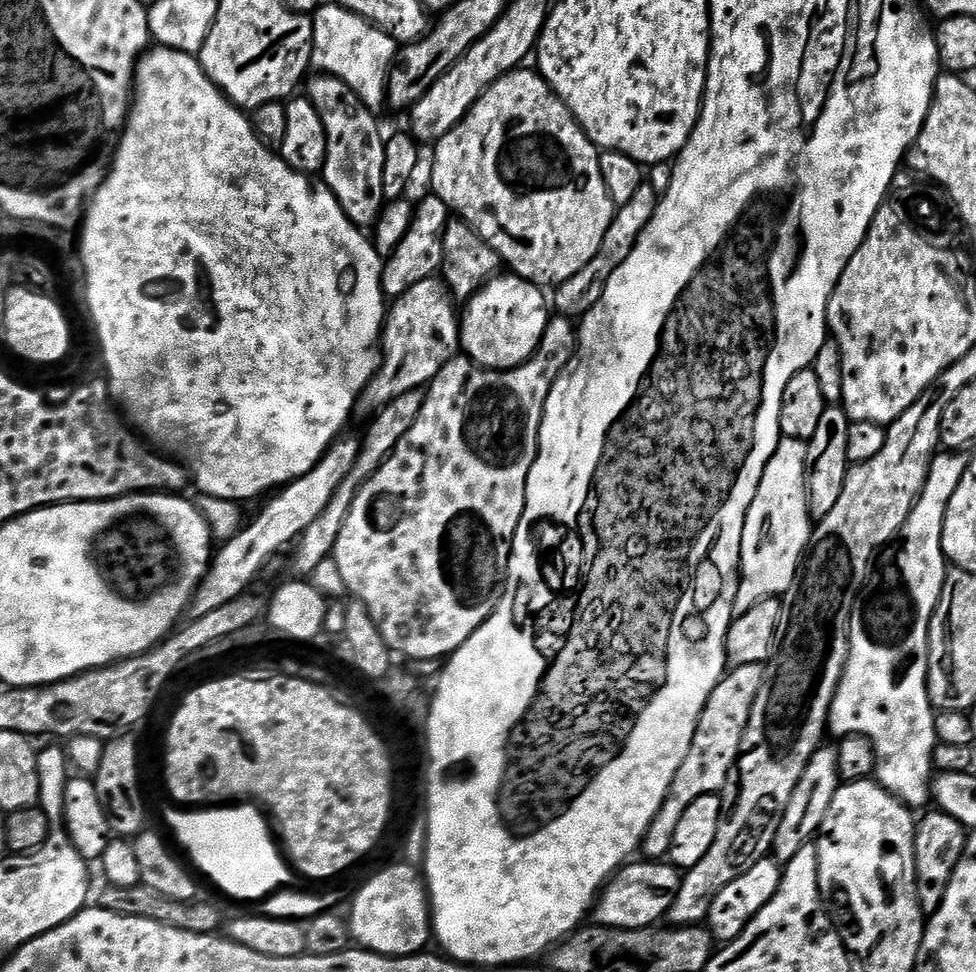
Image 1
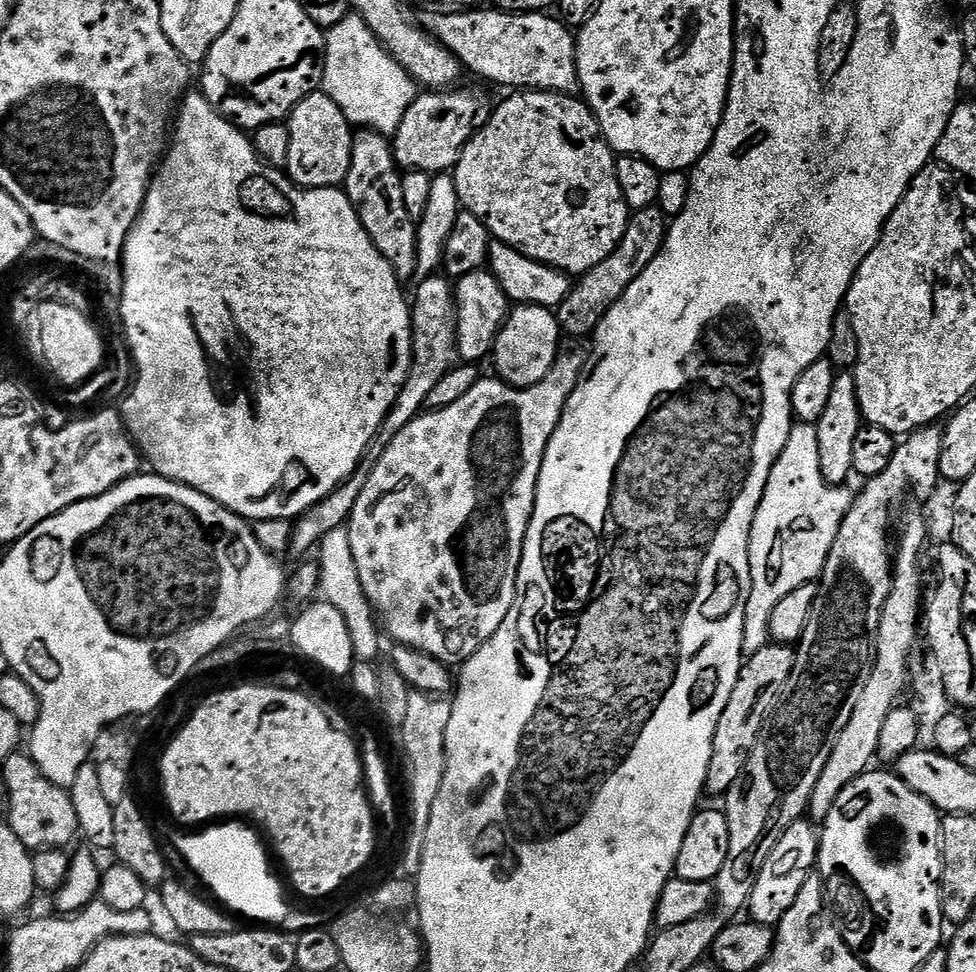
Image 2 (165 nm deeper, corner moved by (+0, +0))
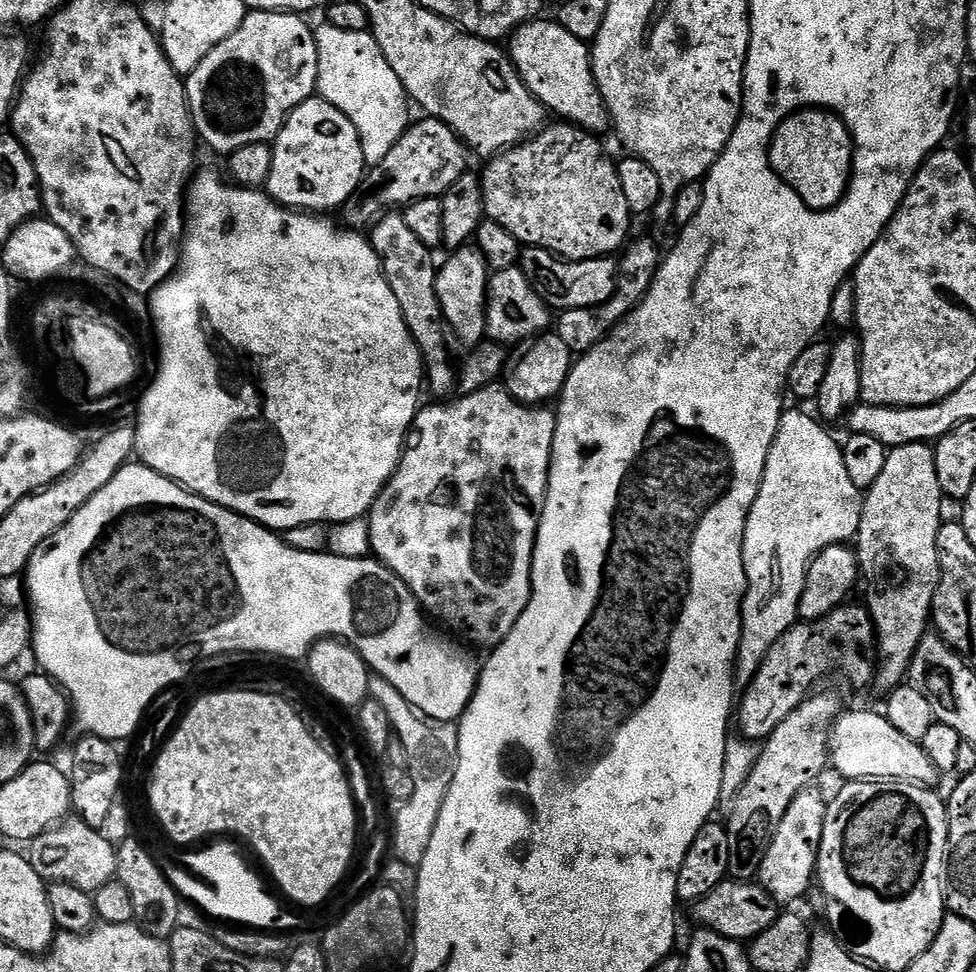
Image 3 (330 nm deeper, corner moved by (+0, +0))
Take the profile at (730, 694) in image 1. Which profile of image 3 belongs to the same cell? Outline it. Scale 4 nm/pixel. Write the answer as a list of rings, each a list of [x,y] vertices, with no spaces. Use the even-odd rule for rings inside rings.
[[[851,604],[835,608],[818,620],[799,621],[778,638],[745,689],[741,706],[739,703],[739,733],[743,739],[753,742],[766,740],[808,698],[815,689],[814,684],[828,672],[845,672],[856,688],[864,688],[867,684],[869,687],[875,681],[878,667],[876,628],[867,607]]]

